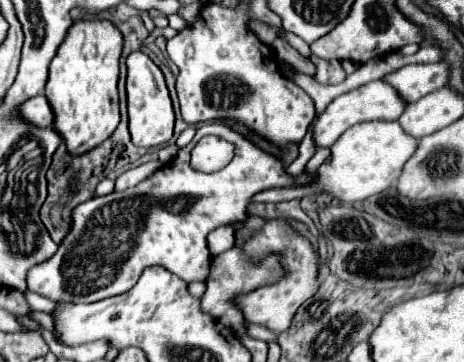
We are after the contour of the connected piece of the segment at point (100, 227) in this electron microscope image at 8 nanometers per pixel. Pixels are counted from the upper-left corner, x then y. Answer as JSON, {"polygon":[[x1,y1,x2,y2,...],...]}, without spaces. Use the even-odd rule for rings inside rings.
{"polygon":[[213,121,197,127,189,145,179,149,177,157,163,165,155,175,139,185,113,191,103,197,93,197,73,211,73,227,59,245,59,251,29,269,27,287,55,303,95,303,105,297,127,293,143,269,161,265,183,281,205,281,211,265,207,249,209,231,245,219,245,209,251,197,273,187,311,185,315,175,301,173,291,177,285,171,283,159,259,149,253,141,239,135,223,121],[205,135,219,135,235,145,233,161,215,173,199,173,189,165,189,153],[127,227,127,239,119,233]]}

